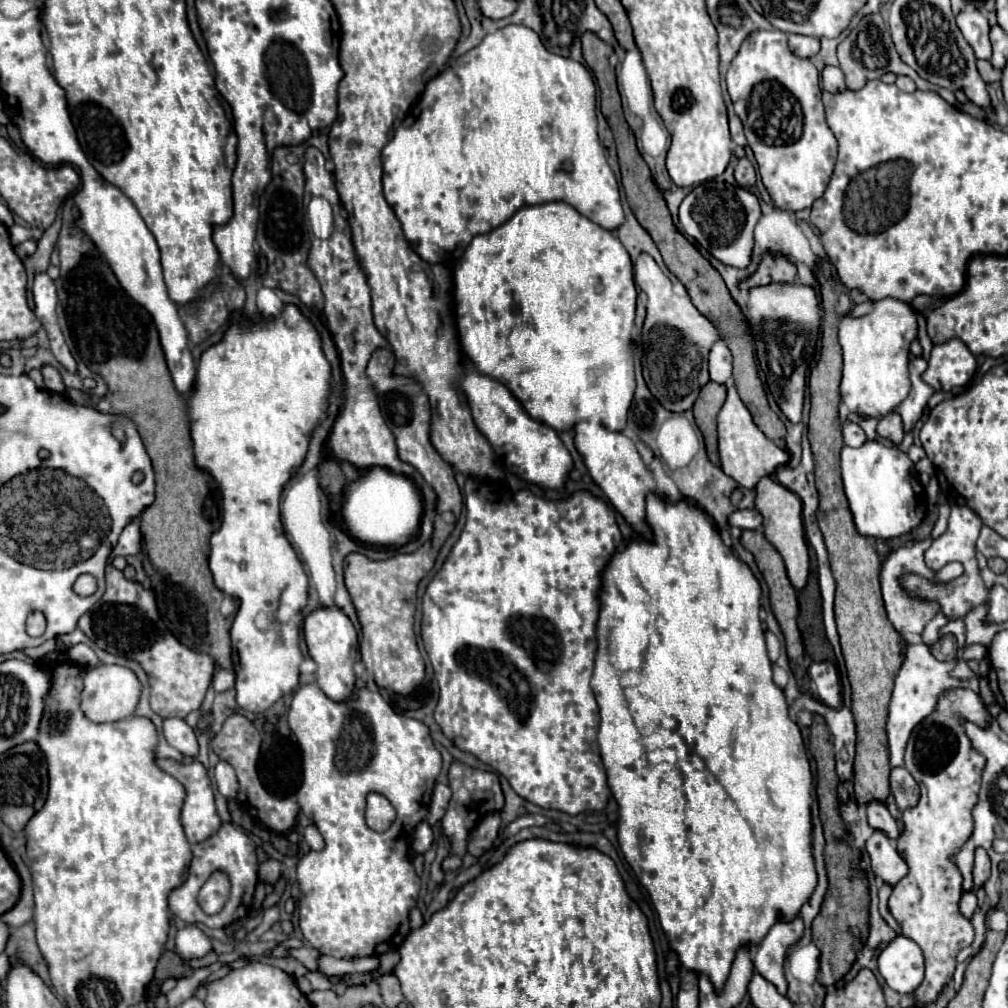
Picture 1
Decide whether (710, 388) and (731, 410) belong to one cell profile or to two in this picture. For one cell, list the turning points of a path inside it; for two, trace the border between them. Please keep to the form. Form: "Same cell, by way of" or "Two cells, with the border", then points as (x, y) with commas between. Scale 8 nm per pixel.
Two cells, with the border (721, 466), (718, 451), (717, 416), (720, 412), (720, 409), (722, 408), (722, 405), (724, 404), (724, 401), (726, 400), (727, 385)

